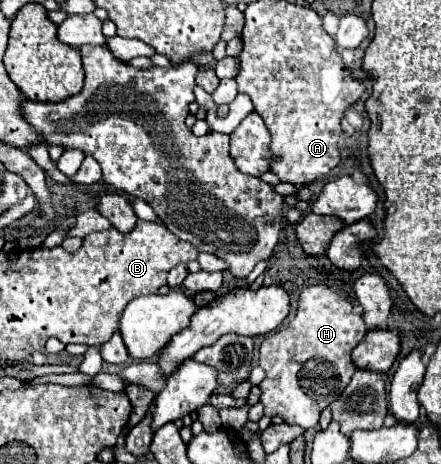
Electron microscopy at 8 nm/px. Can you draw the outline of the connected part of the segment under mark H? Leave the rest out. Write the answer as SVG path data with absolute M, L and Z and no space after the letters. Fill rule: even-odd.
M326 285L304 287L294 319L260 345L260 367L266 371L266 379L260 383L264 413L268 417L280 415L288 425L316 427L322 409L338 399L356 373L350 353L366 331L362 315L354 311L348 299Z

